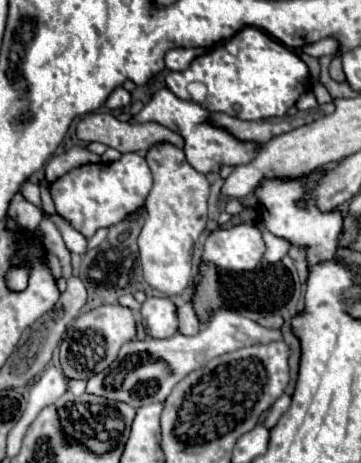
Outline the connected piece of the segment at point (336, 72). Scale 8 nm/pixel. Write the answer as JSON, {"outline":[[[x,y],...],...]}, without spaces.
{"outline":[[[339,55],[331,61],[331,65],[329,65],[329,75],[331,75],[331,79],[335,79],[337,83],[345,83],[345,73],[343,73],[343,69],[341,69],[341,57],[339,57]]]}

